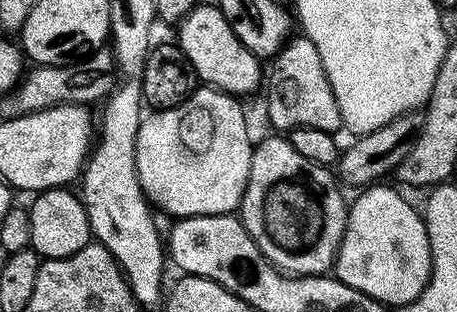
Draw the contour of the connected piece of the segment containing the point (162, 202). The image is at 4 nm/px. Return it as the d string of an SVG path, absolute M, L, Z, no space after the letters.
M203 86L192 92L191 97L183 104L178 104L176 108L155 110L150 113L152 116L147 114L140 119L139 129L137 130L137 142L135 143L135 165L137 166L137 174L139 175L139 185L143 187L143 192L147 196L148 201L150 201L158 211L160 208L161 211L168 212L171 218L225 215L227 213L234 213L236 209L242 205L243 195L247 189L249 170L251 169L253 139L251 140L250 134L247 133L247 120L243 117L243 108L239 104L242 103L228 93L220 92L210 86Z

